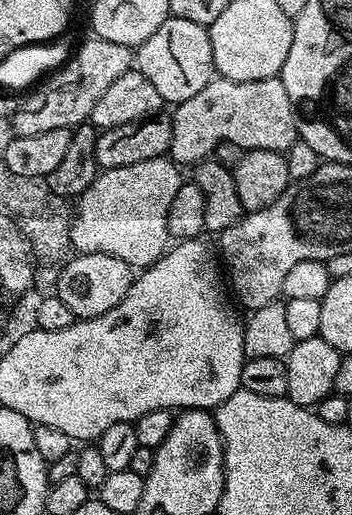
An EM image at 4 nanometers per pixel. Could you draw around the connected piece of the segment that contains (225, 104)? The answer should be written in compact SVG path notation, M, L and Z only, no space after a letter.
M212 77L201 93L174 108L171 124L173 141L169 155L179 165L202 163L221 141L233 141L244 151L269 149L285 153L299 139L293 117L293 101L289 101L289 93L285 93L285 85L279 77L261 81Z

